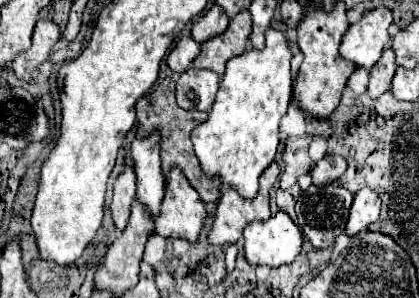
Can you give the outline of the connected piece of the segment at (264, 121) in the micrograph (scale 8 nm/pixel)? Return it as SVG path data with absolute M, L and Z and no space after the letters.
M266 30L266 46L262 50L248 50L240 56L230 58L226 64L224 80L220 82L220 90L216 102L208 114L208 120L192 130L194 152L200 160L200 166L206 174L218 174L222 178L222 186L236 188L244 198L254 198L258 194L258 178L274 162L280 144L280 120L288 112L292 102L292 72L290 72L292 52L286 36L280 30Z

